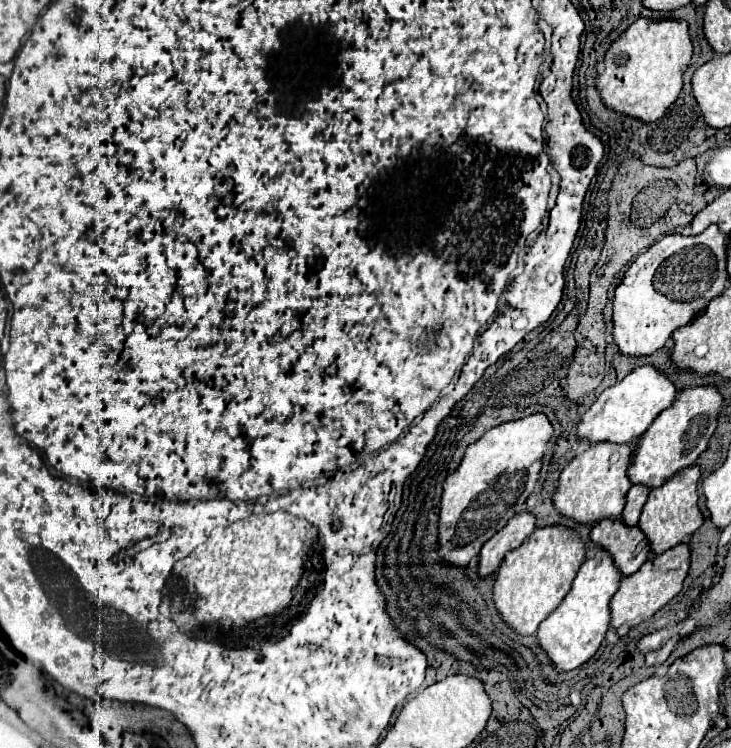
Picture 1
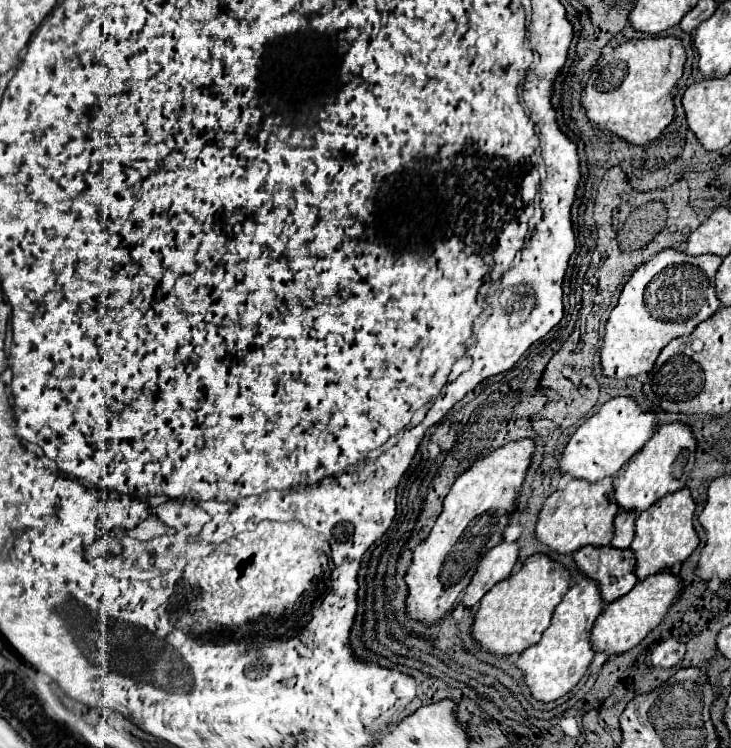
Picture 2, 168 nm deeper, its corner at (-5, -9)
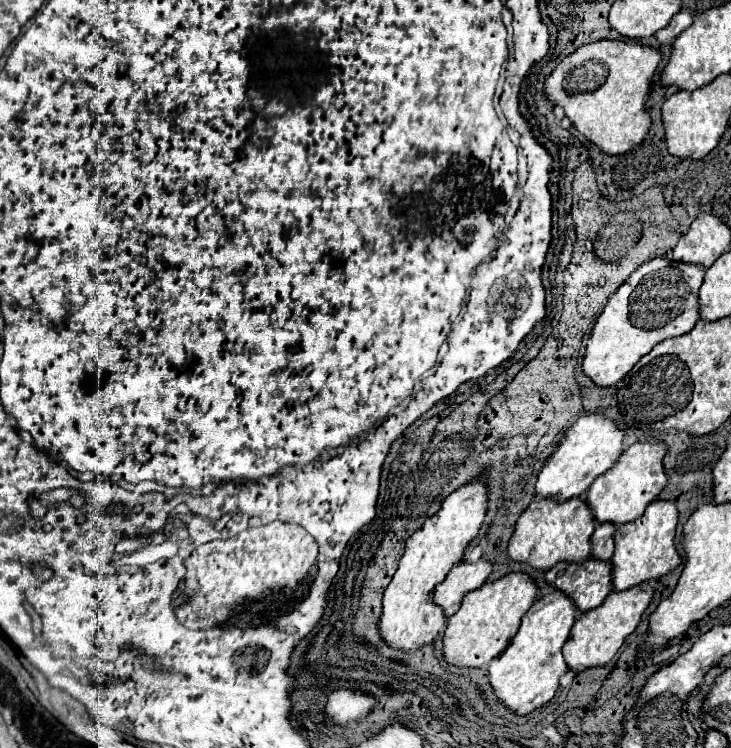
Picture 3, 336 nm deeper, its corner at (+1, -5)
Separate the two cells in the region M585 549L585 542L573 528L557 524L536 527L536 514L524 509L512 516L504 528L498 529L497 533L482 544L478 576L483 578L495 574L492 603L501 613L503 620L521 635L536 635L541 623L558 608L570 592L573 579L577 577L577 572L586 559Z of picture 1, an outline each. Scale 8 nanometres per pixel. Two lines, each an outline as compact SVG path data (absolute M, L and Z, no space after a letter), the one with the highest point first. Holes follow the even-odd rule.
M521 510L512 516L504 528L482 544L478 561L478 576L481 578L496 574L503 558L510 550L519 548L529 538L536 527L536 514L529 510Z
M557 524L535 527L519 548L506 554L494 576L492 603L503 620L521 635L536 635L541 623L570 592L573 579L586 559L585 549L585 542L573 528Z

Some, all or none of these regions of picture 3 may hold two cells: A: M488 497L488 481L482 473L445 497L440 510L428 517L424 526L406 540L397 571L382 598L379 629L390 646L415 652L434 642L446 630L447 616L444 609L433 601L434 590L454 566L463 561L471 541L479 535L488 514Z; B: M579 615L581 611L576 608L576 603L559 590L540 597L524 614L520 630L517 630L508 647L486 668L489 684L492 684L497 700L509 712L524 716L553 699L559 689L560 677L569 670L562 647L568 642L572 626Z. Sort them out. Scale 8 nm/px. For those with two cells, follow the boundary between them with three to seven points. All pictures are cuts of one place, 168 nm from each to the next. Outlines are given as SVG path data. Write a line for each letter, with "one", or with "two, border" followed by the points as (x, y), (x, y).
A: one
B: one

